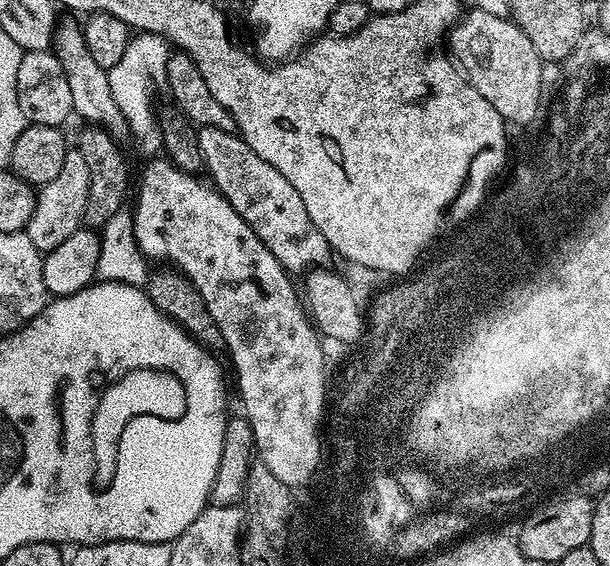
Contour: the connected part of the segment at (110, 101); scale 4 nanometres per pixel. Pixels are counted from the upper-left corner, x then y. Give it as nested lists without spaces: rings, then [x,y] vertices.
[[[76,18],[68,19],[72,20],[59,21],[56,35],[52,38],[52,48],[58,62],[62,62],[62,70],[66,70],[66,82],[70,82],[70,94],[74,98],[73,113],[89,120],[92,126],[103,130],[112,140],[120,142],[123,136],[125,138],[129,135],[128,124],[110,92],[108,73],[102,66],[98,66],[98,62],[94,62],[94,58],[90,58],[81,21]]]

